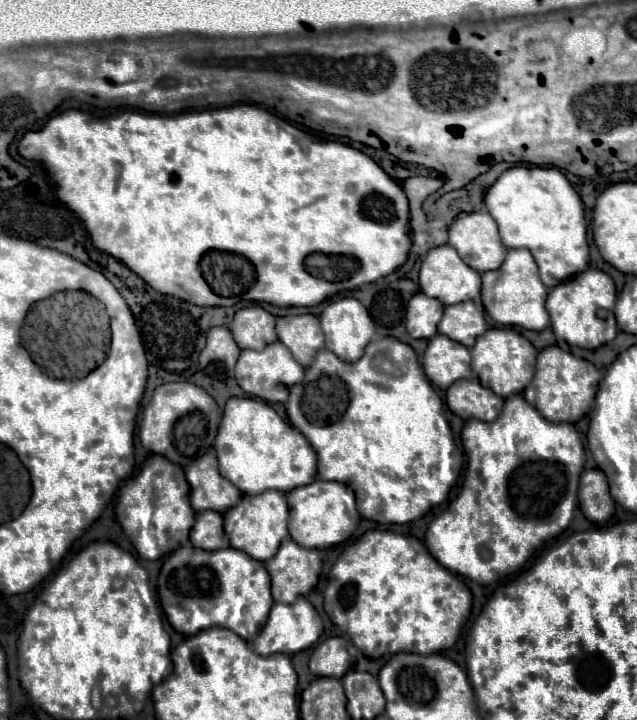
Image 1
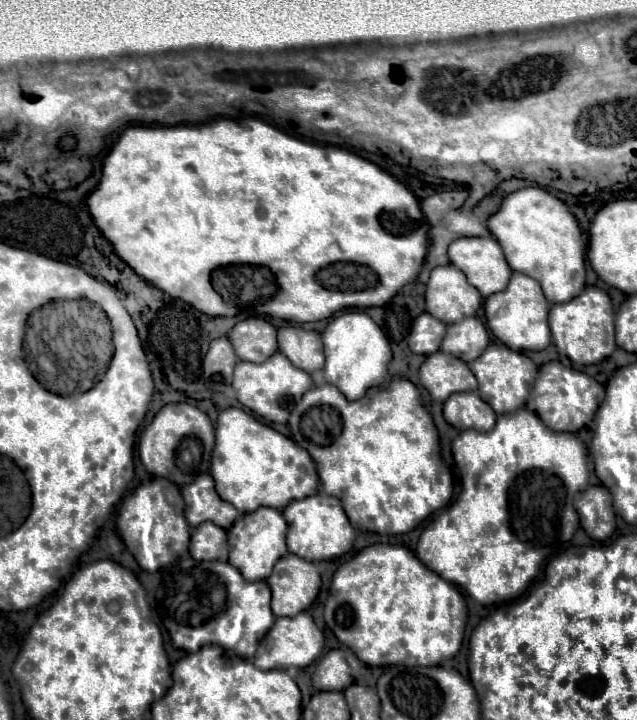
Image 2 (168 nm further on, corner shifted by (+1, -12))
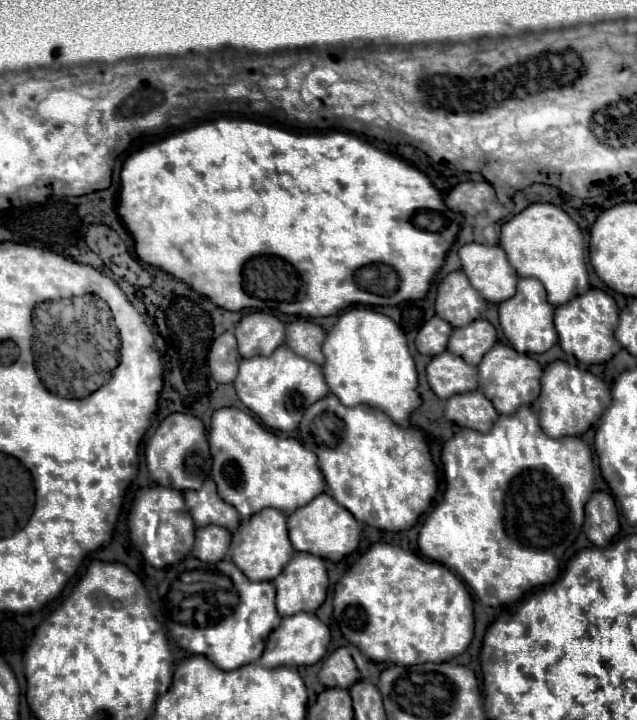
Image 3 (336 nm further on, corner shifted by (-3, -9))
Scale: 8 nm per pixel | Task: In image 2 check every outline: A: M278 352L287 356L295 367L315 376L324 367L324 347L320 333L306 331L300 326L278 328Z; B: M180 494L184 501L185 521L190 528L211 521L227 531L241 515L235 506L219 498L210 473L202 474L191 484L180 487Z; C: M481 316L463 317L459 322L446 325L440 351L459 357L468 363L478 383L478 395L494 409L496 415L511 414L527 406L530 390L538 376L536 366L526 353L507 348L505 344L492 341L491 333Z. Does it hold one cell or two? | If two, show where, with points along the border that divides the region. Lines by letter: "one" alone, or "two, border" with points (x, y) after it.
A: one
B: one
C: two, border (492, 341), (477, 357), (468, 363)

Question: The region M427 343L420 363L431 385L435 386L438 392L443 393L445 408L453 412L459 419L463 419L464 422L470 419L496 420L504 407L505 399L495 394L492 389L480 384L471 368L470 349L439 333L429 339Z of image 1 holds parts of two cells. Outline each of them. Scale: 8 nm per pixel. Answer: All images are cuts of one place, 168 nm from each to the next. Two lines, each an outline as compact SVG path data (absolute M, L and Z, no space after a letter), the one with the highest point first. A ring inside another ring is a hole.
M439 333L427 343L420 363L425 376L438 392L445 392L457 380L476 378L471 368L470 349L463 344Z
M477 378L457 380L443 392L443 398L445 408L464 422L470 419L496 420L505 401L492 389L480 384Z

